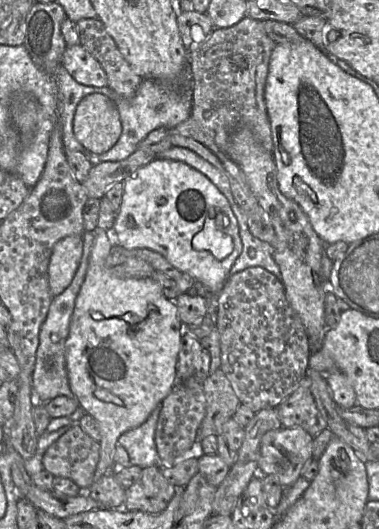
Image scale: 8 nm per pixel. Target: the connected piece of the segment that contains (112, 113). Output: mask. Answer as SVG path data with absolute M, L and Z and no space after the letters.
M100 93L85 96L77 105L74 135L83 147L100 155L118 141L122 127L115 104Z

